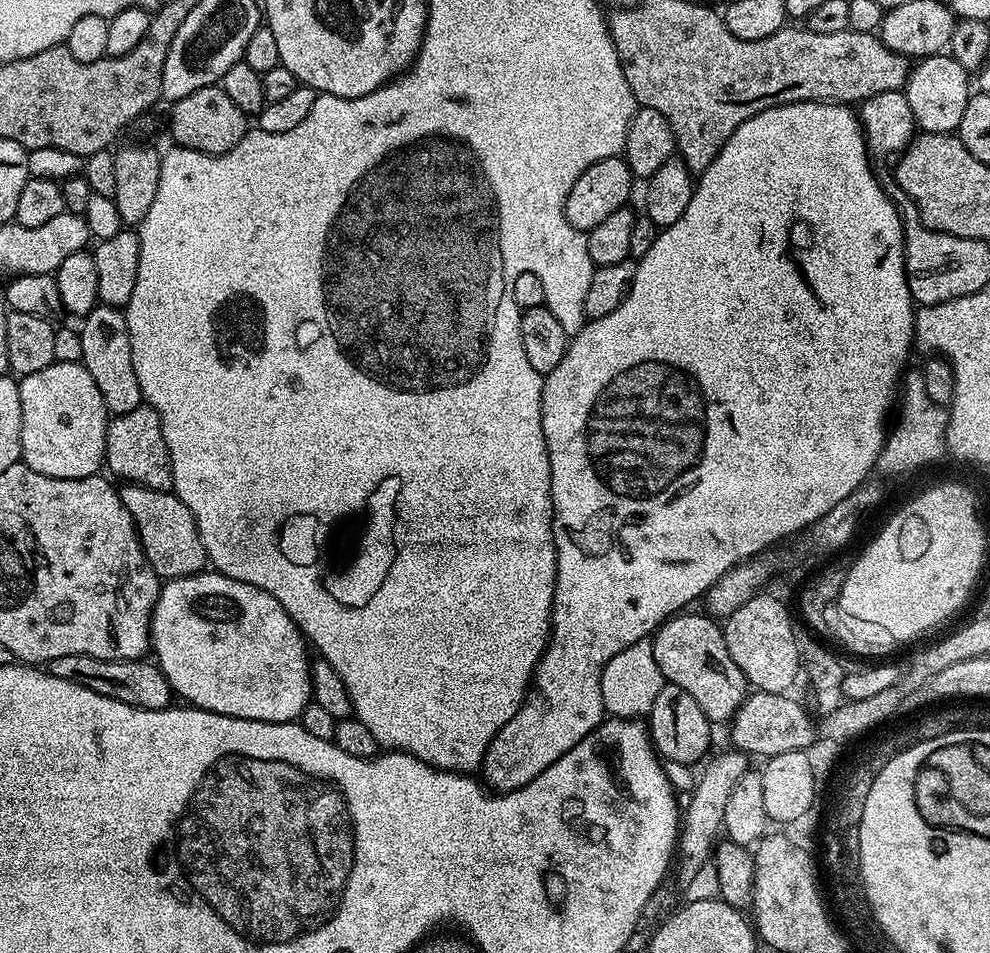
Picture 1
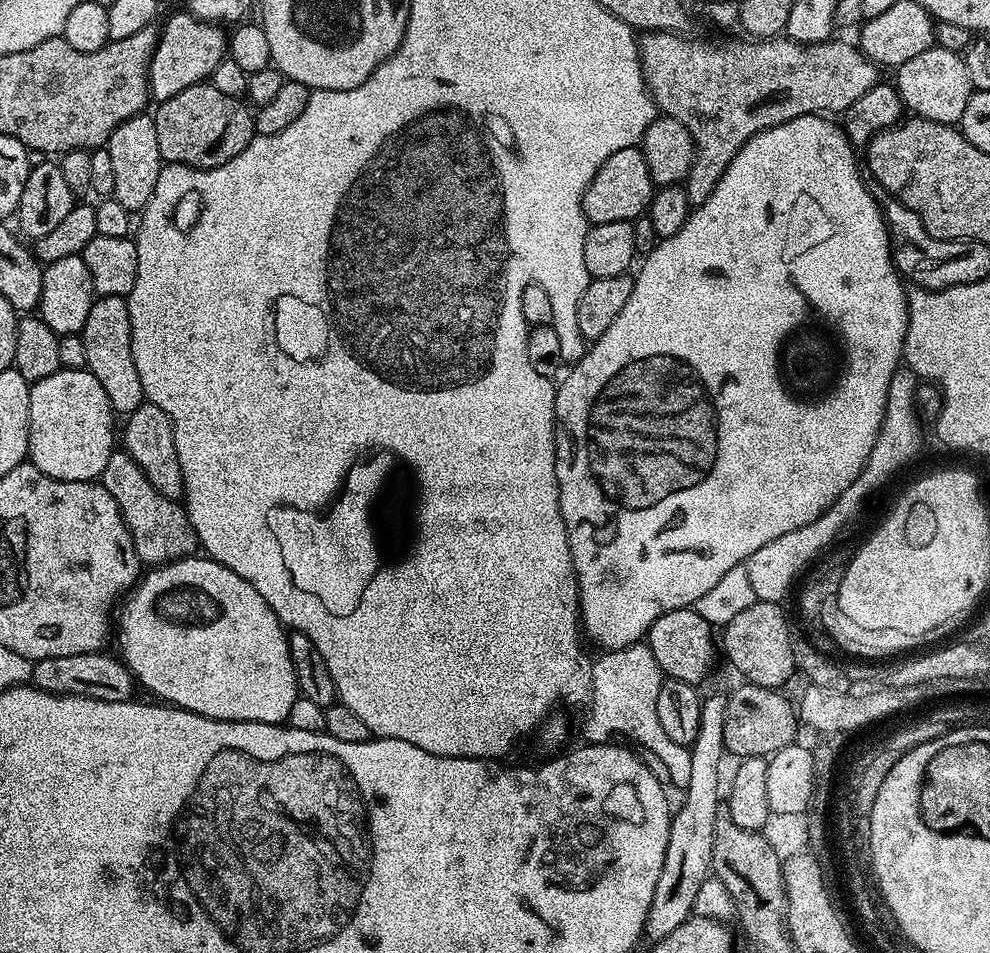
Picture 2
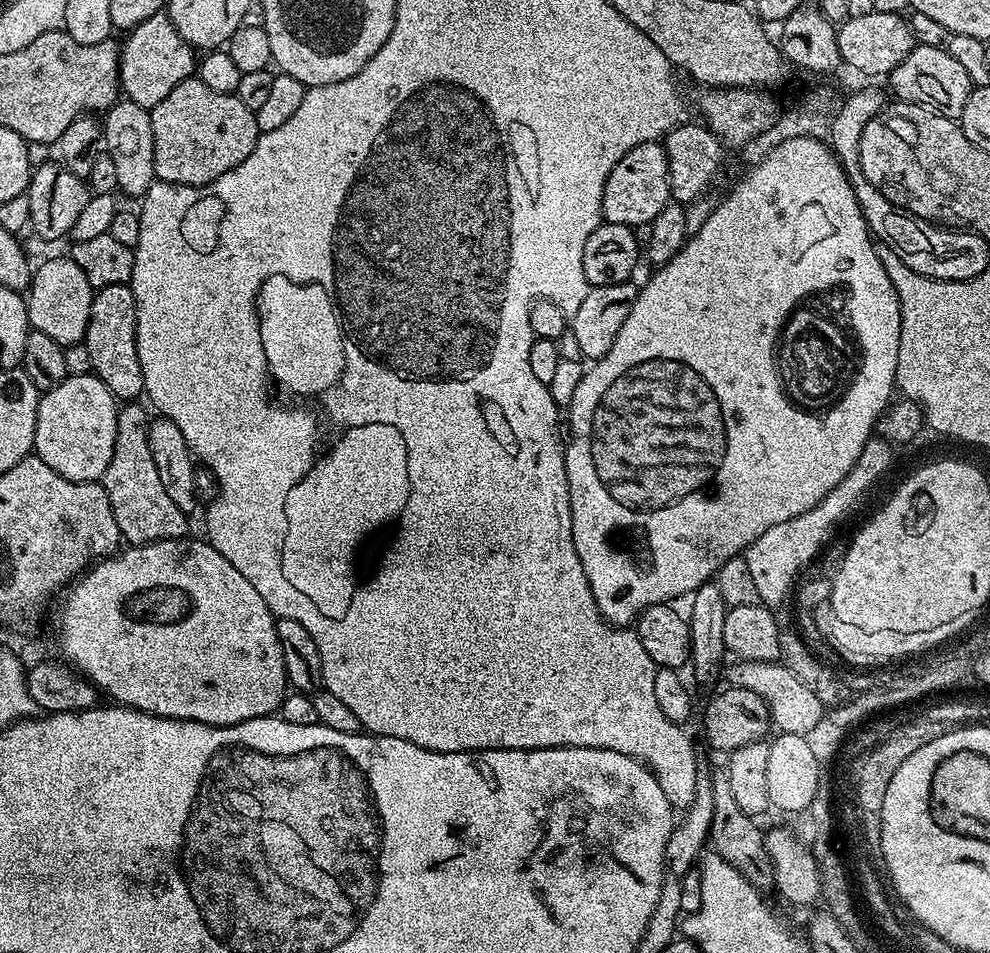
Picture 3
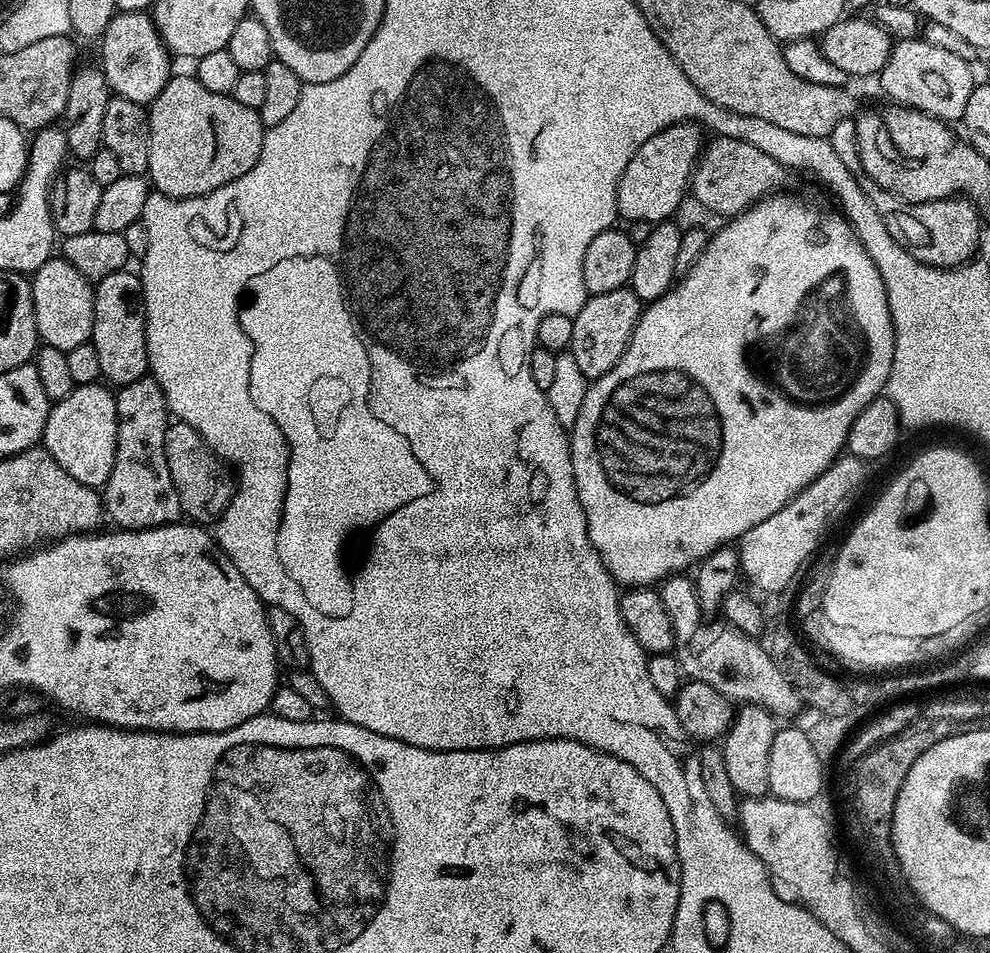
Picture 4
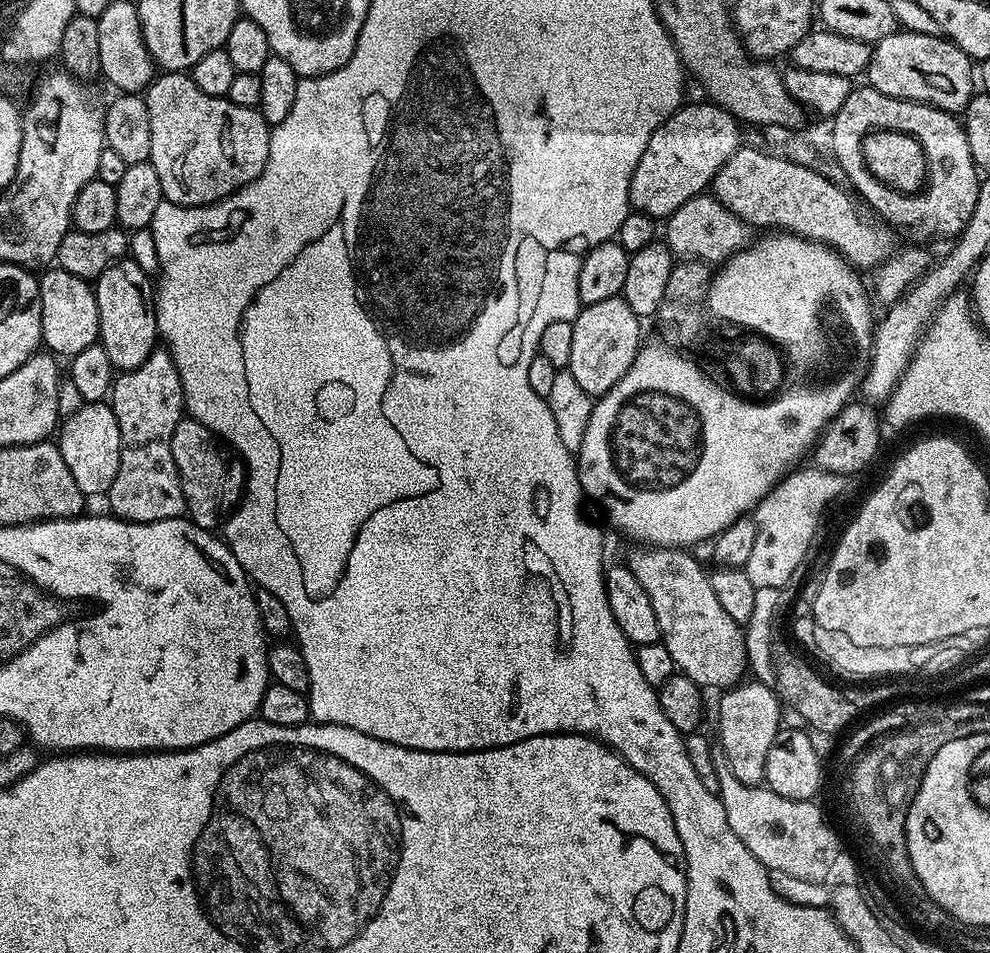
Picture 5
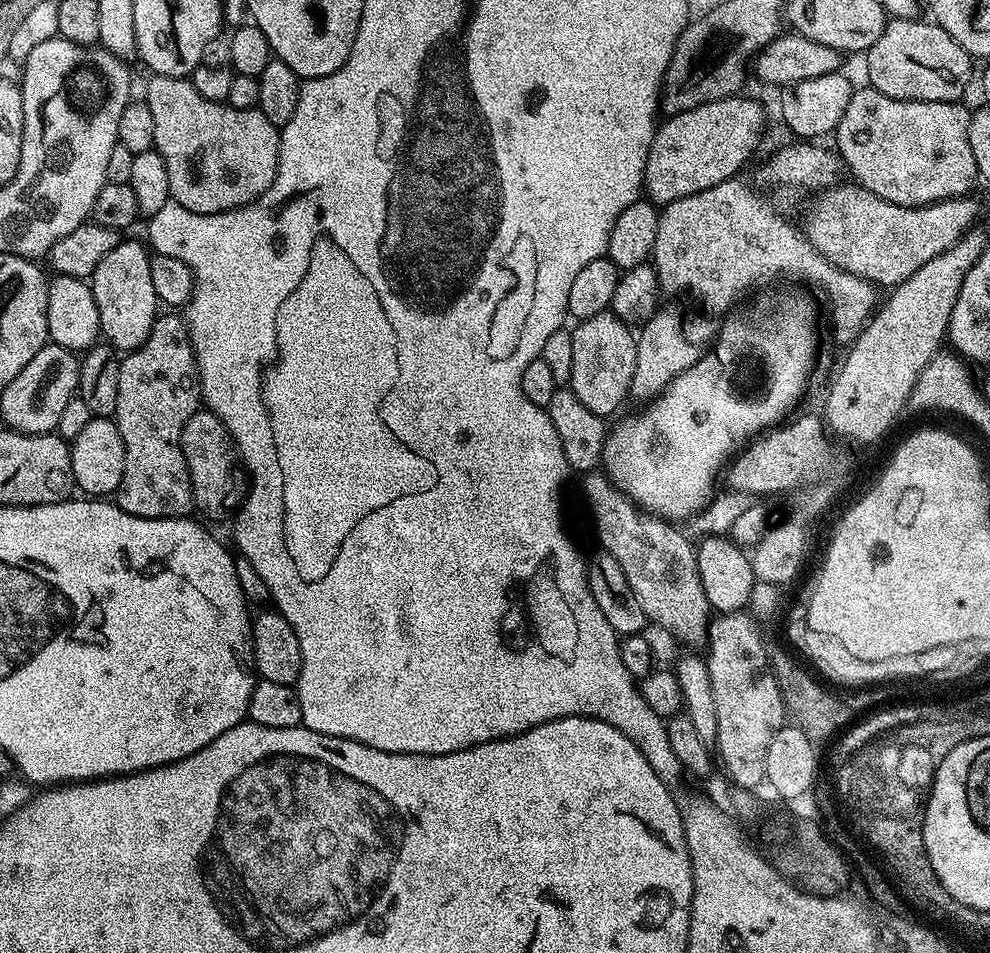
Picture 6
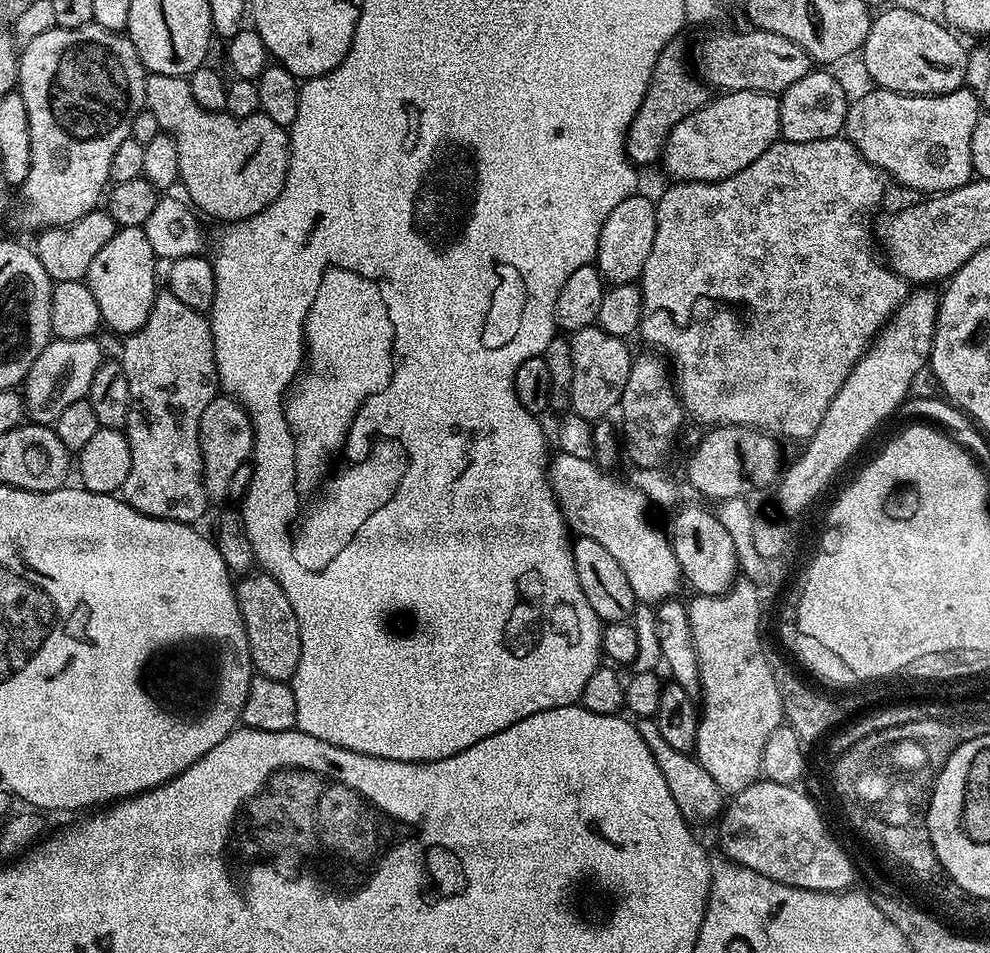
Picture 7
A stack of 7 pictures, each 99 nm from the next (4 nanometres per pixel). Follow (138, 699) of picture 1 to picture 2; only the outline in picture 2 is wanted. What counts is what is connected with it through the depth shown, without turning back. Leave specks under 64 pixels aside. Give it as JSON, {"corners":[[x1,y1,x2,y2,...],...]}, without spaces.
{"corners":[[107,651,66,654,58,658,42,658,32,665,31,683,59,696,85,696,102,702,129,702,138,692,138,681,121,659,107,656]]}

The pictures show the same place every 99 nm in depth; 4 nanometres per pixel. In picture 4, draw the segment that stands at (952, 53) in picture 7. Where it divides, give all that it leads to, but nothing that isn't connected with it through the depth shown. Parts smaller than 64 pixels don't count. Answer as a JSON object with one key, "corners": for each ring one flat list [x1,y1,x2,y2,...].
{"corners":[[923,38,915,40,898,40,892,45,892,53,884,69,878,73,880,88,889,97,889,101,916,108,927,116,935,116,945,122,963,121,966,101,974,87,972,67,969,61,950,54,938,46,930,46]]}

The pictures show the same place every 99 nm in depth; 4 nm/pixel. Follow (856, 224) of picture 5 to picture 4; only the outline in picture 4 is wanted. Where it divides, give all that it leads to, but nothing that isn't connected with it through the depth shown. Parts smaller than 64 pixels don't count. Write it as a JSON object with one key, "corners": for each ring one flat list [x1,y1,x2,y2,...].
{"corners":[[716,136,709,139,706,147,701,151,696,170,692,173,690,192,691,195,696,195,696,200,702,207,709,208,714,215,731,218,747,212,749,208,755,206,765,196,779,193,783,189,780,187,784,184,784,176,786,176,786,169,774,158,770,158,770,154,758,150,758,146,750,146,746,142,738,142,738,138]]}

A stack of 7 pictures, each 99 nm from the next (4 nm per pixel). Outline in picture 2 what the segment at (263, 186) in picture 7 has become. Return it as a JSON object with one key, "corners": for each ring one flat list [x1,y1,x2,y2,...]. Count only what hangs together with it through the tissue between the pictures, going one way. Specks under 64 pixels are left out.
{"corners":[[210,82,186,86,186,90,178,90,174,98,166,98,155,105,154,119,158,130,158,150,164,164,185,164,191,168,217,168,230,158,238,158,242,150,252,141,254,135,254,112,243,99,222,94]]}

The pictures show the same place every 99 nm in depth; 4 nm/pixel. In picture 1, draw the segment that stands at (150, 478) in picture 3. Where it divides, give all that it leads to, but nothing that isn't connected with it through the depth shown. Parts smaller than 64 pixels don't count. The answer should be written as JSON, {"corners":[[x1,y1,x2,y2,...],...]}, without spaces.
{"corners":[[125,483,123,487,119,489,122,506,130,510,130,518,136,527,136,536,140,539,144,556,157,576,175,578,205,571,208,555,204,552,202,538,194,522,194,514,186,510,186,506,178,499,175,492,150,490,141,484]]}

